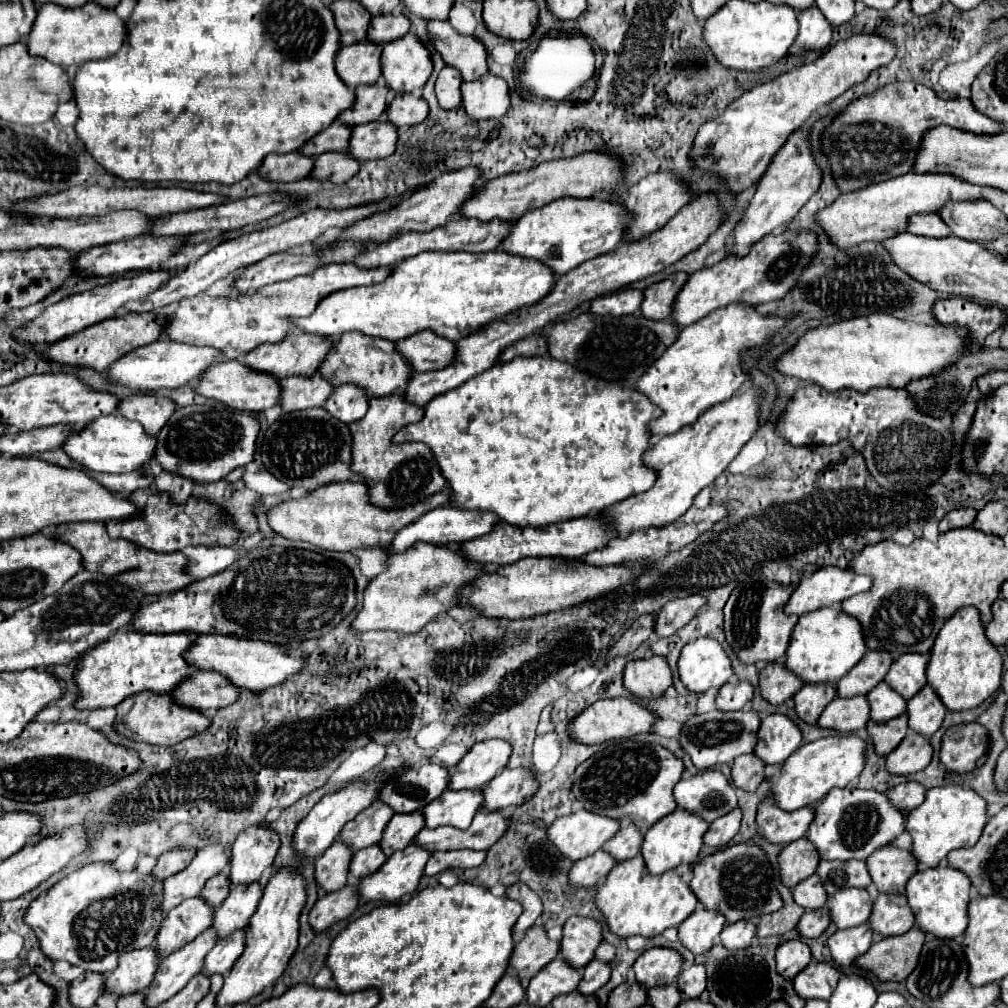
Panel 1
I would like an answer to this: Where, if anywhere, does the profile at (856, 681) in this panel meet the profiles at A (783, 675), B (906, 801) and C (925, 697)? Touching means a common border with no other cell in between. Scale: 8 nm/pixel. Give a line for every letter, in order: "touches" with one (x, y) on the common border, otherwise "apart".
A: apart
B: apart
C: apart

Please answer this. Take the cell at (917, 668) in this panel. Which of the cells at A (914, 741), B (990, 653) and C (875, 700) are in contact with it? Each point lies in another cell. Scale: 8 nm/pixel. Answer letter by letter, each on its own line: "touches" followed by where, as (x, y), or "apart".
A: apart
B: touches (927, 668)
C: touches (895, 690)

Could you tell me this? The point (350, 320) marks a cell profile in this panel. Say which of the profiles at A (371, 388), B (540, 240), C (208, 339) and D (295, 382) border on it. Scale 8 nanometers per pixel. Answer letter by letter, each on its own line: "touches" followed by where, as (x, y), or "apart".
A: touches (366, 335)
B: touches (529, 258)
C: touches (338, 290)
D: apart

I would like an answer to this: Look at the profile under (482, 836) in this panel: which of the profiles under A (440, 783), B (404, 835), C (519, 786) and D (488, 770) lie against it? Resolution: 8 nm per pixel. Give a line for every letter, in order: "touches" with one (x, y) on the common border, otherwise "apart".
A: apart
B: touches (418, 833)
C: touches (494, 810)
D: apart

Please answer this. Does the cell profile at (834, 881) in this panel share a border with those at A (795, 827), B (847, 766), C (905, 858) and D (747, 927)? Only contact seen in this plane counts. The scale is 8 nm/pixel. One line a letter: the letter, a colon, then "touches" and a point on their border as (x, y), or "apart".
A: apart
B: apart
C: touches (868, 871)
D: apart

